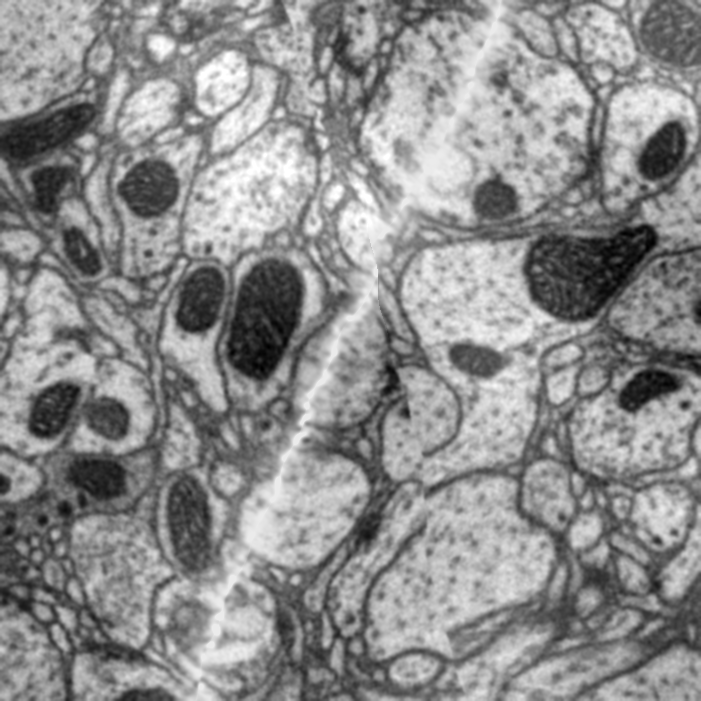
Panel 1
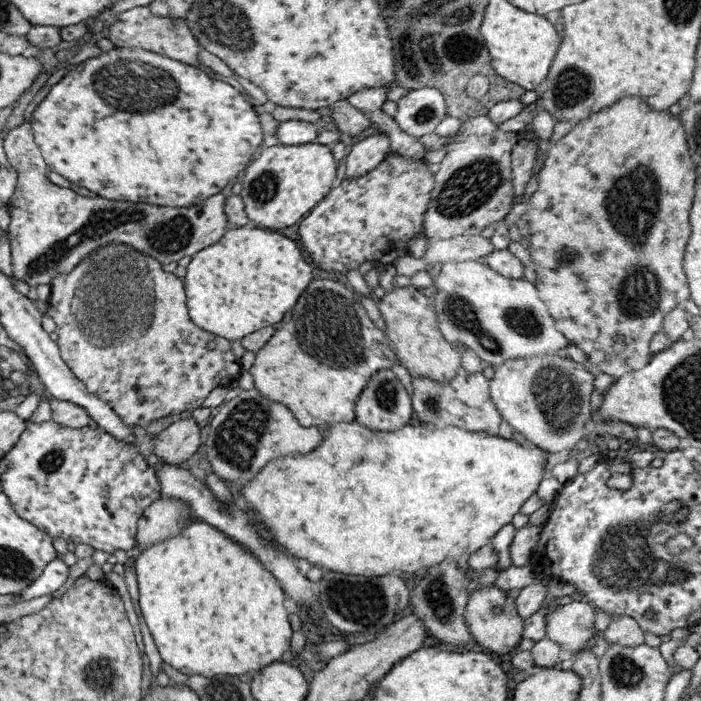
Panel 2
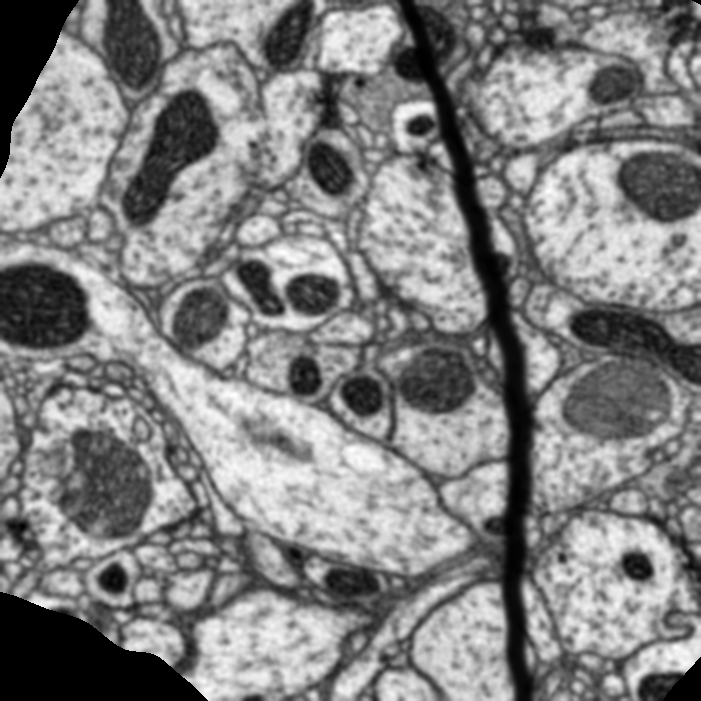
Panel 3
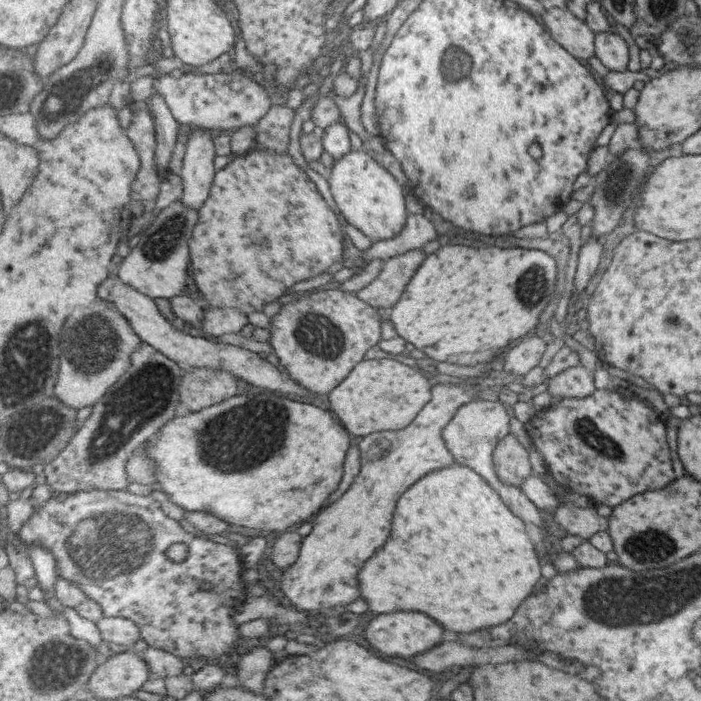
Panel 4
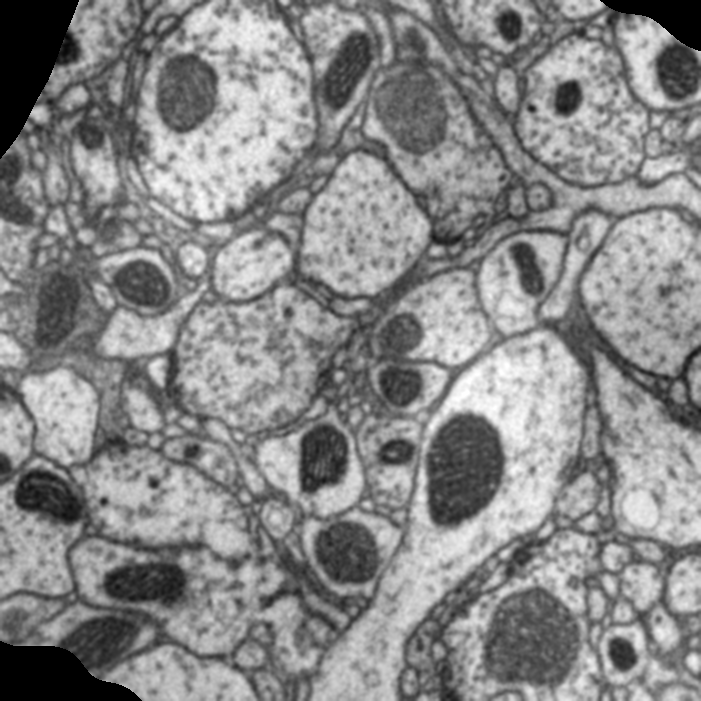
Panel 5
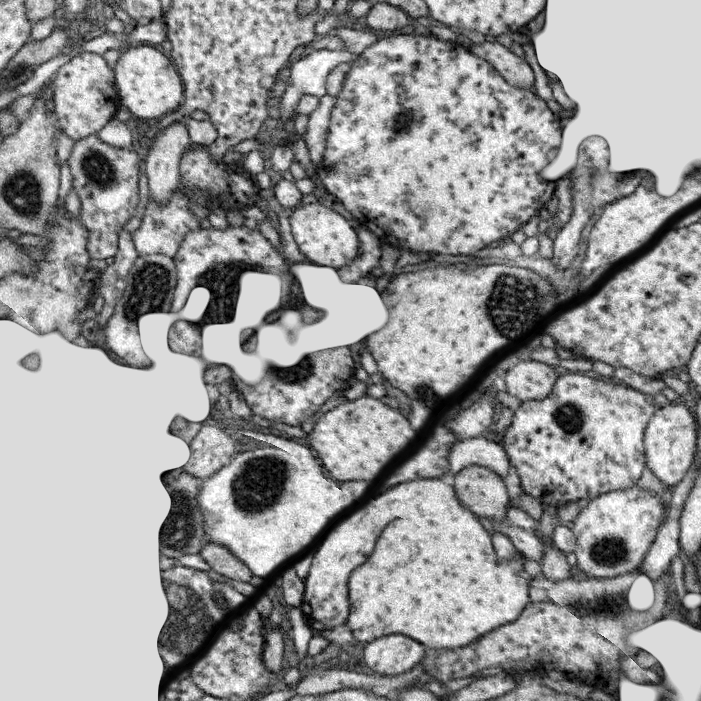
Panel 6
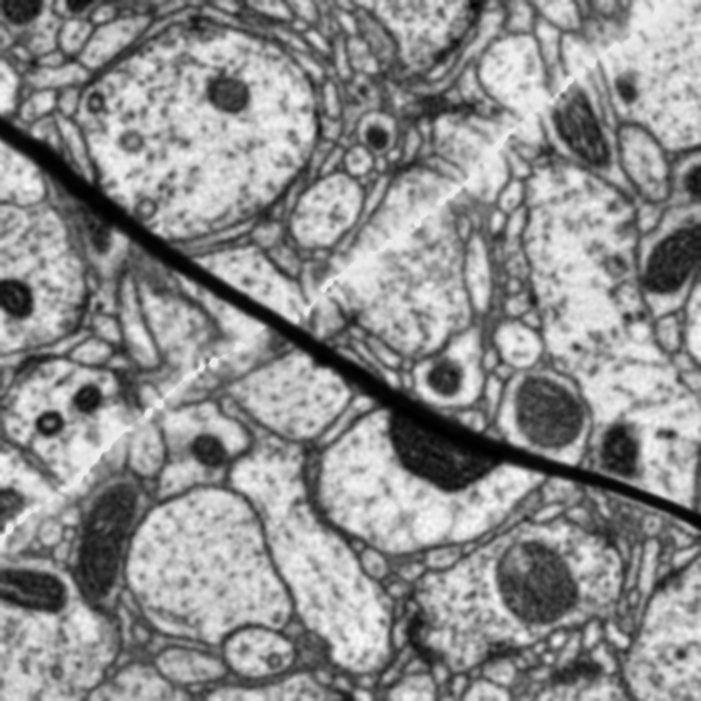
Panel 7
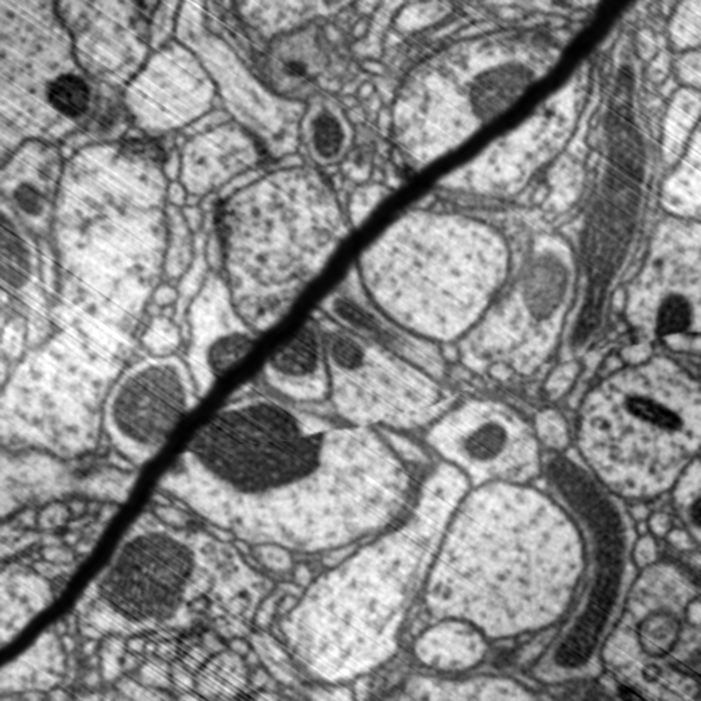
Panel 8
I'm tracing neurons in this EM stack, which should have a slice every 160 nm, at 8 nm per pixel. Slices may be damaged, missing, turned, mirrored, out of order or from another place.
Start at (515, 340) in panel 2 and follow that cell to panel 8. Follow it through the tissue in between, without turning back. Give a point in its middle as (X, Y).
(227, 358)

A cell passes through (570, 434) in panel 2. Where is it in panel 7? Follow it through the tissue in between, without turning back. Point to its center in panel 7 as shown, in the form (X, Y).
(542, 415)

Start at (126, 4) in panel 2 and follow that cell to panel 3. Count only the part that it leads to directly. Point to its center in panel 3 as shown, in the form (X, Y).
(680, 51)

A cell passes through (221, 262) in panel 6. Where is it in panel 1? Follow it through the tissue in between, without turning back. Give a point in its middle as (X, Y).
(273, 301)

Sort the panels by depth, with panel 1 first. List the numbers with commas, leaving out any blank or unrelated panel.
1, 6, 4, 7, 8, 5, 3, 2

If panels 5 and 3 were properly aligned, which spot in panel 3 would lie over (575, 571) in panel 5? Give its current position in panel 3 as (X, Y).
(179, 538)

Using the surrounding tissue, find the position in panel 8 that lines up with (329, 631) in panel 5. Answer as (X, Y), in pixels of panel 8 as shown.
(73, 427)

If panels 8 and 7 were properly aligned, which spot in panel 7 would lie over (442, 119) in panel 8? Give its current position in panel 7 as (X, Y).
(263, 107)

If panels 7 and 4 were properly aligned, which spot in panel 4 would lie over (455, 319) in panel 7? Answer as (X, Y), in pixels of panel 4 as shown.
(209, 251)

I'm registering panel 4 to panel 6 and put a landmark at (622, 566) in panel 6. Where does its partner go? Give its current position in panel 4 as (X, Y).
(650, 567)

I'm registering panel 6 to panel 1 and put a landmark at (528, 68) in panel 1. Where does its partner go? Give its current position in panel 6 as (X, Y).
(491, 106)

